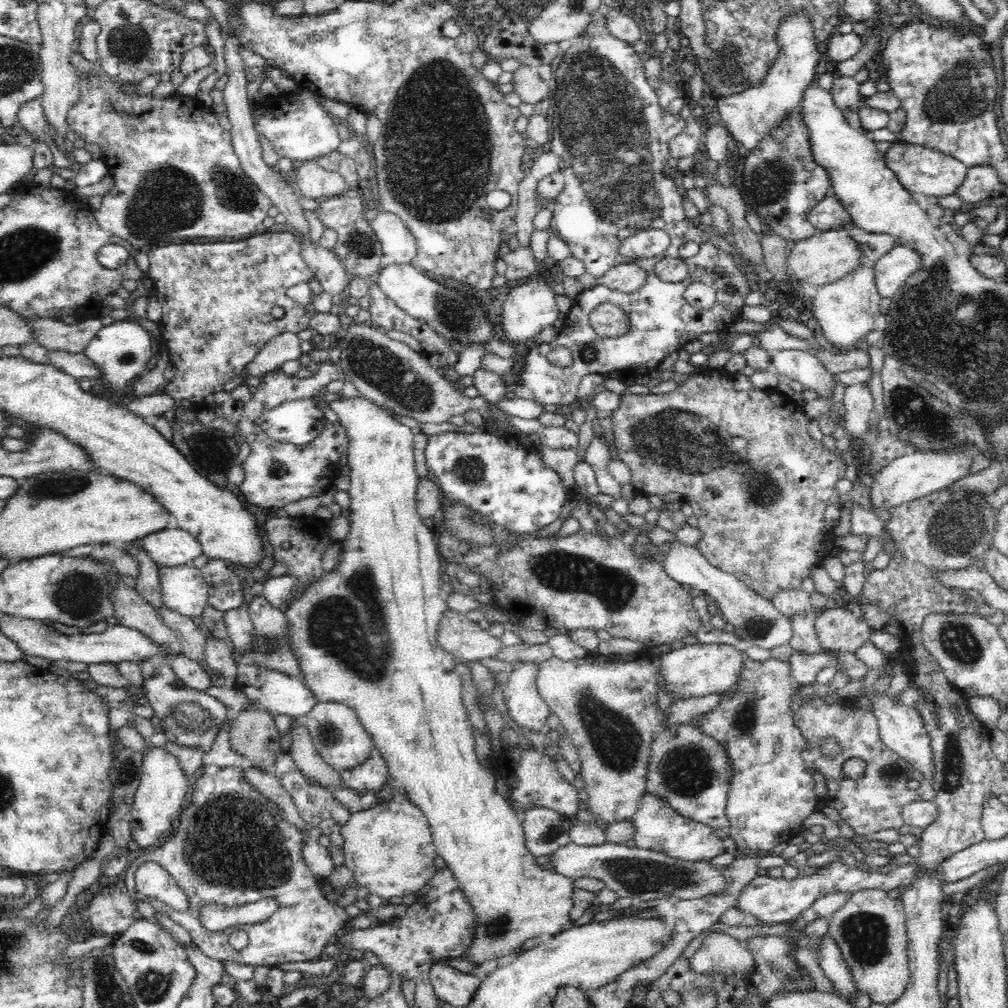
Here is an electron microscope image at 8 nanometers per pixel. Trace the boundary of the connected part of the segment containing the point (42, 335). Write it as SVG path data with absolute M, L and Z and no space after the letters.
M96 313L80 318L75 325L66 324L56 319L34 318L31 320L32 333L36 343L51 350L70 353L82 353L86 345L103 327L100 316Z

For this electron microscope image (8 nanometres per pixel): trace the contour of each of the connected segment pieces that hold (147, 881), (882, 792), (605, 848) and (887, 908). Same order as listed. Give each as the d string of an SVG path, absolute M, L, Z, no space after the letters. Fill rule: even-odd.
M154 861L136 869L135 887L141 896L156 897L174 910L188 910L188 893L178 888L168 871Z
M798 686L797 692L792 698L792 706L790 707L792 707L792 720L794 721L794 725L800 729L800 732L802 732L807 740L807 749L801 754L802 759L804 759L805 764L808 765L808 769L812 771L812 774L814 771L820 771L824 773L824 777L826 777L828 794L826 794L823 801L838 811L840 817L844 818L850 827L854 829L856 838L880 832L881 830L898 830L904 825L901 815L904 805L921 800L935 800L936 791L931 786L931 783L923 781L908 760L902 758L896 751L886 746L886 743L882 741L879 735L879 723L877 722L875 714L868 710L868 708L858 707L854 698L833 704L824 703L824 698L820 697L812 701L804 701L802 697L800 697L800 686ZM830 736L836 739L836 742L841 748L839 755L836 755L834 758L824 757L822 751L817 750L820 748L820 742L822 742L824 738L830 738ZM852 757L862 758L866 761L864 774L862 774L860 778L856 778L856 780L850 780L841 771L843 762L847 758Z
M570 841L550 855L553 871L570 878L597 878L616 892L619 897L632 898L635 902L654 899L665 900L676 896L680 900L694 900L706 897L707 894L719 895L727 889L726 872L729 866L714 866L709 860L686 862L679 858L655 850L628 847L626 844L604 843L600 846L578 846Z
M880 889L855 892L828 921L828 936L840 948L857 992L886 1007L900 998L911 977L906 924L903 901L890 898L886 891Z

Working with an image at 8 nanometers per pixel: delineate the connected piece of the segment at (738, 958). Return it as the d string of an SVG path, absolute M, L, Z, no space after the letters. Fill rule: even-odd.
M722 933L709 934L689 958L690 968L706 976L748 976L755 965L752 953L738 939Z

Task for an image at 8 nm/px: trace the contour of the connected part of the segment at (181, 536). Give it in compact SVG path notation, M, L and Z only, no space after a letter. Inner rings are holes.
M174 525L135 541L160 567L191 566L203 554L199 539Z

